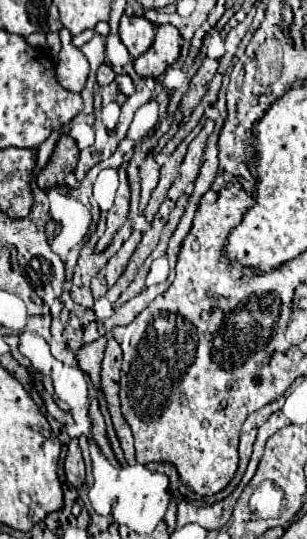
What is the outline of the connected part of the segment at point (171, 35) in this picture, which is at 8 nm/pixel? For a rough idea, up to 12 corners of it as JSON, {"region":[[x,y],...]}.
{"region":[[174,25],[156,27],[148,53],[134,59],[140,77],[158,79],[180,55]]}

